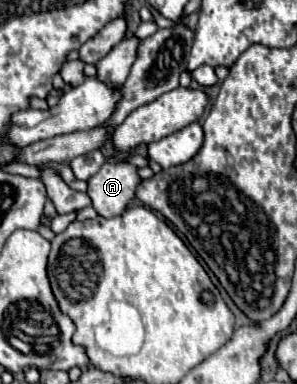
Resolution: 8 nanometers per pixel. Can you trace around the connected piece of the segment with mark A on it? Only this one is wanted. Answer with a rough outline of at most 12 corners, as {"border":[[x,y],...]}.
{"border":[[125,161],[103,167],[87,181],[101,217],[121,215],[141,177]]}

